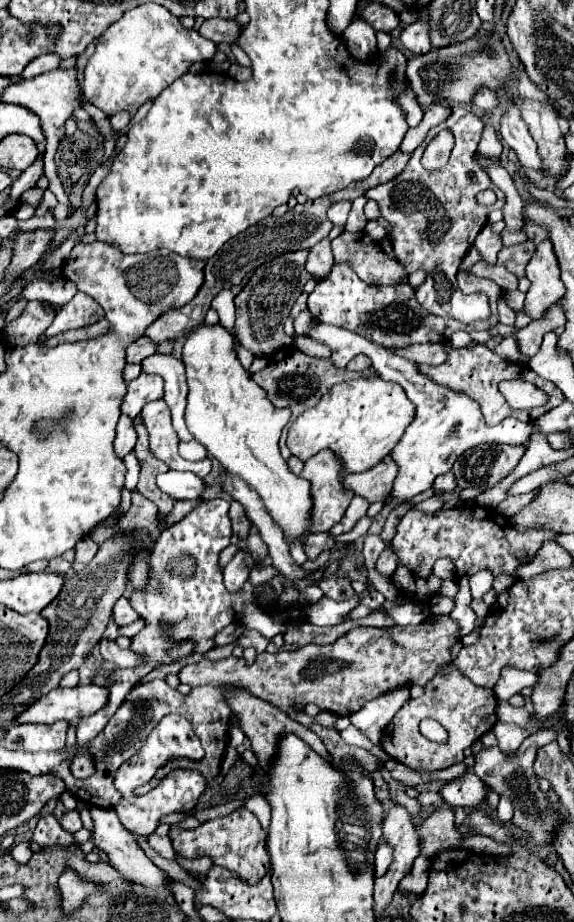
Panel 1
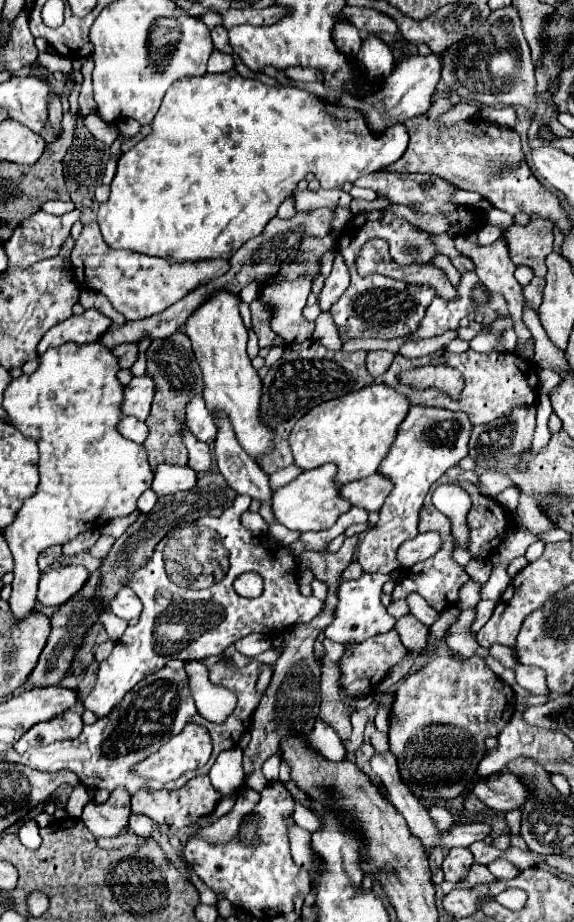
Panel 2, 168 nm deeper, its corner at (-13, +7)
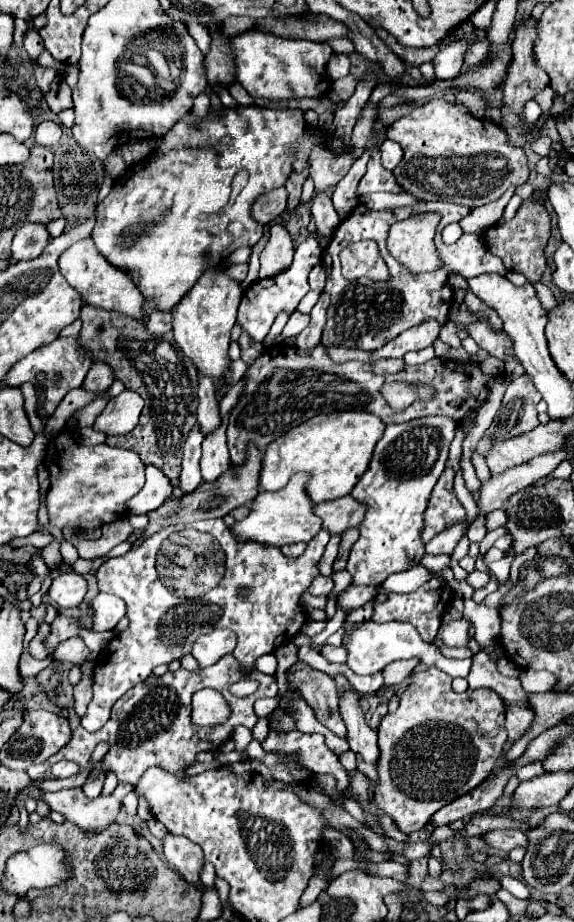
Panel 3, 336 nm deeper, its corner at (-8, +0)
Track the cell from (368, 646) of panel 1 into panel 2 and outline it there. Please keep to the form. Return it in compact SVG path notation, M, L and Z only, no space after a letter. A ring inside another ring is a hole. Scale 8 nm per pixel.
M395 630L387 632L387 634L373 636L373 638L361 642L357 646L347 646L347 652L339 662L341 672L343 672L341 674L341 688L345 692L351 692L351 694L373 694L373 692L377 692L377 686L387 676L389 668L399 664L405 658L405 654L407 654L407 650L401 644L399 634Z

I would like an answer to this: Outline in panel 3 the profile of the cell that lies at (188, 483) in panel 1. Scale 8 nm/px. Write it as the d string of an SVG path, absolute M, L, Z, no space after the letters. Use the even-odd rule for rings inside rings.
M154 465L146 467L146 485L144 489L126 503L128 513L150 513L158 509L170 495L174 487L170 479Z

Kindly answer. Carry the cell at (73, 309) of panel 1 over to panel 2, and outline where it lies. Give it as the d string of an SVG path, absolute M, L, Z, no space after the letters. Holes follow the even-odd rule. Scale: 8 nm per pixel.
M85 310L81 316L71 316L69 320L55 324L37 344L37 354L41 356L47 348L61 346L65 342L89 344L97 342L111 326L111 320L97 310Z

